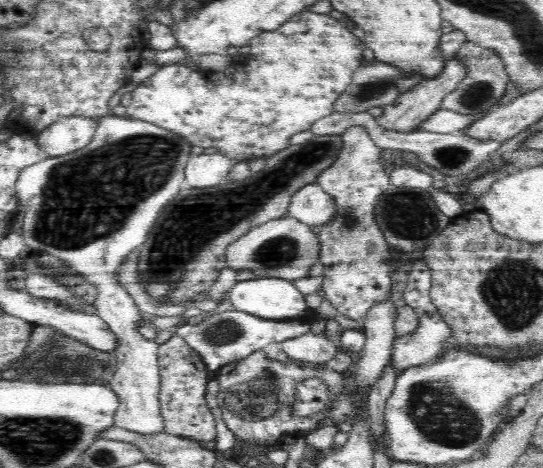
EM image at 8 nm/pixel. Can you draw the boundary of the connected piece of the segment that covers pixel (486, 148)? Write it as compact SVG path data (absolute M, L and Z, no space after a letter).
M334 111L331 115L315 121L310 130L314 135L339 135L347 131L349 127L361 125L366 128L371 139L382 149L399 149L399 152L411 152L417 156L423 163L437 169L439 173L449 177L449 181L459 179L462 175L467 175L475 171L481 163L491 160L493 155L498 153L504 141L497 140L477 140L467 134L442 134L433 133L432 131L397 132L382 128L379 123L375 122L375 117L365 113L337 113Z

